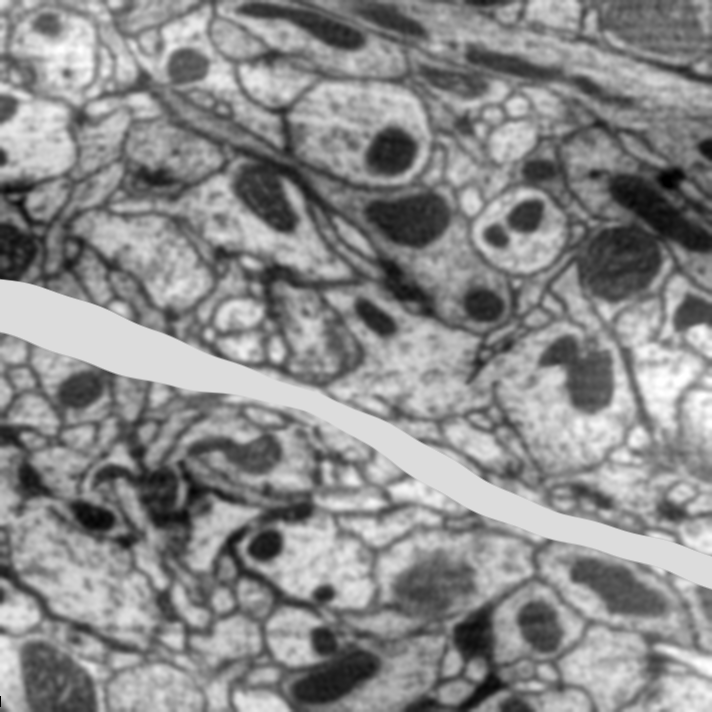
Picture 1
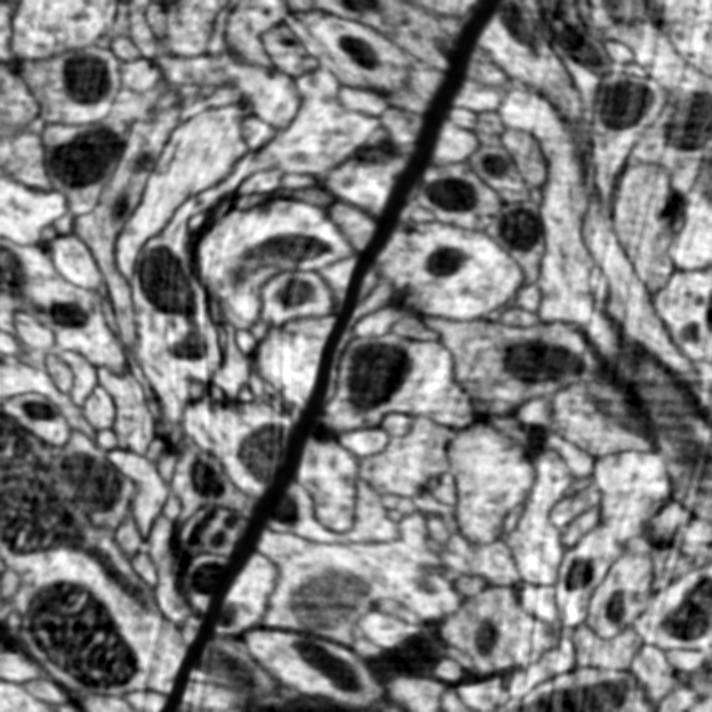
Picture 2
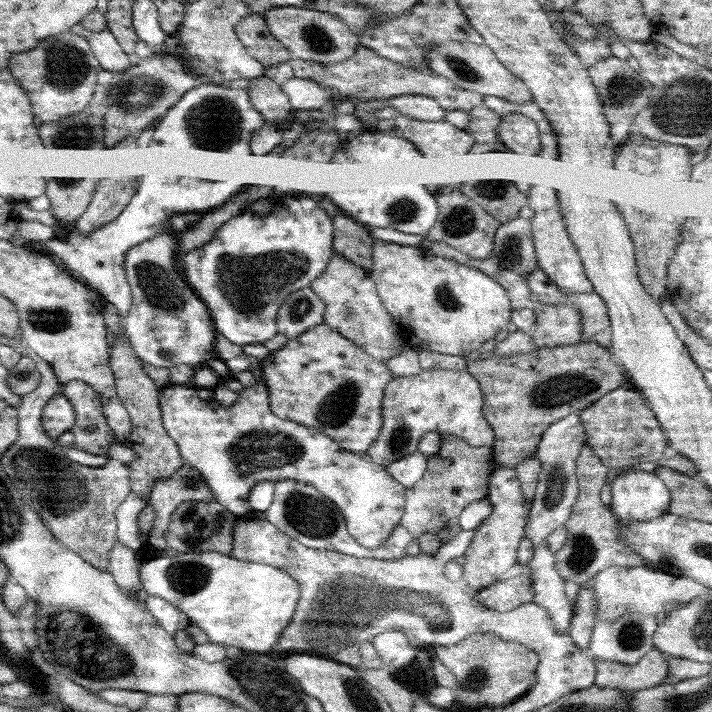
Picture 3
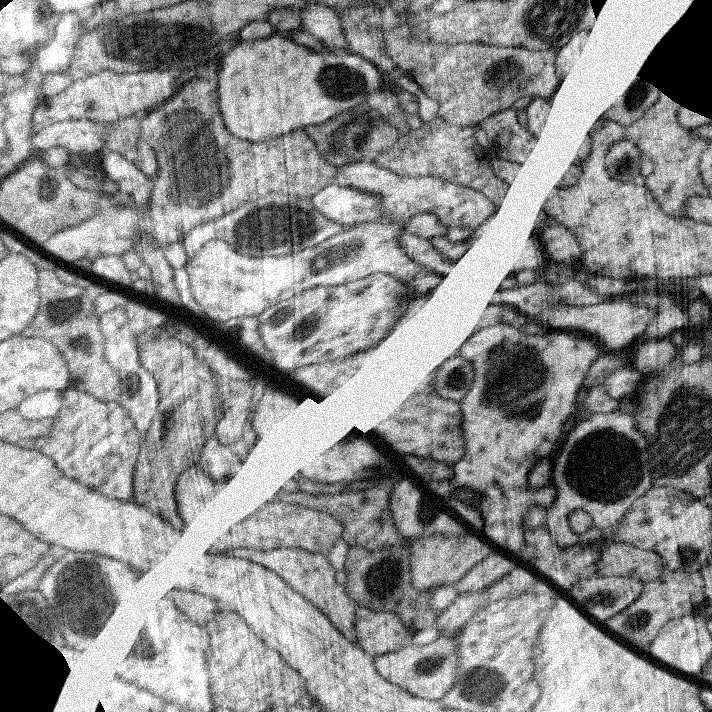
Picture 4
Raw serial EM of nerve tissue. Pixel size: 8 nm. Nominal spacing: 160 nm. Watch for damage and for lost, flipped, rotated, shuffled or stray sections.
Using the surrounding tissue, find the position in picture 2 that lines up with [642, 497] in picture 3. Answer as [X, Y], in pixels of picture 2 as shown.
[639, 485]

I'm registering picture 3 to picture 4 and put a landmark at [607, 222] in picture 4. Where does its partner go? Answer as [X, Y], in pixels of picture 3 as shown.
[76, 346]

